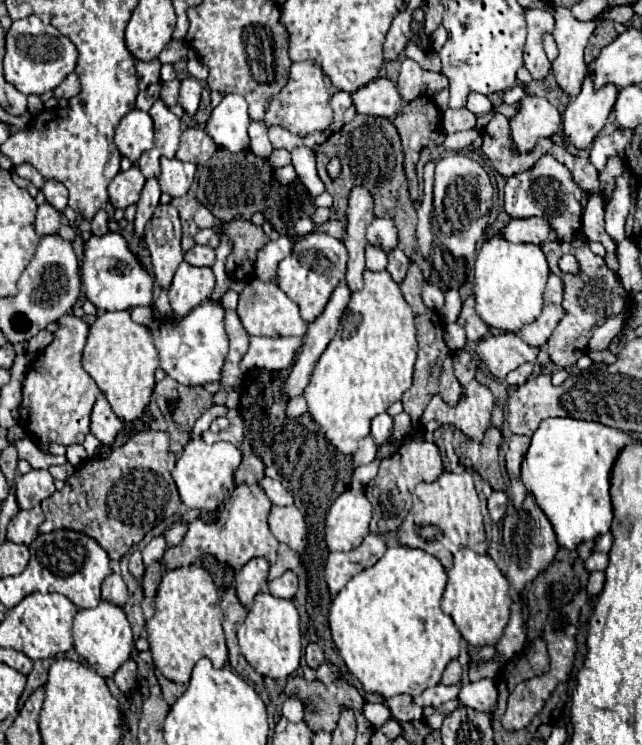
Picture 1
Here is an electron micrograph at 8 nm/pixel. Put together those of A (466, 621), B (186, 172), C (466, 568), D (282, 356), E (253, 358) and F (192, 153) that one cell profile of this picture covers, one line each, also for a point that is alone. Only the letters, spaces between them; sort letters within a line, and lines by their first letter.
A C
B
D E
F

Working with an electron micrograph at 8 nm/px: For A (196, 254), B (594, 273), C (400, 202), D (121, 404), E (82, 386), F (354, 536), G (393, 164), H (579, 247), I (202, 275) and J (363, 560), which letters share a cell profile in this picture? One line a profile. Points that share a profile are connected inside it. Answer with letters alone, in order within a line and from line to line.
A
B H
C G
D
E
F
I
J

